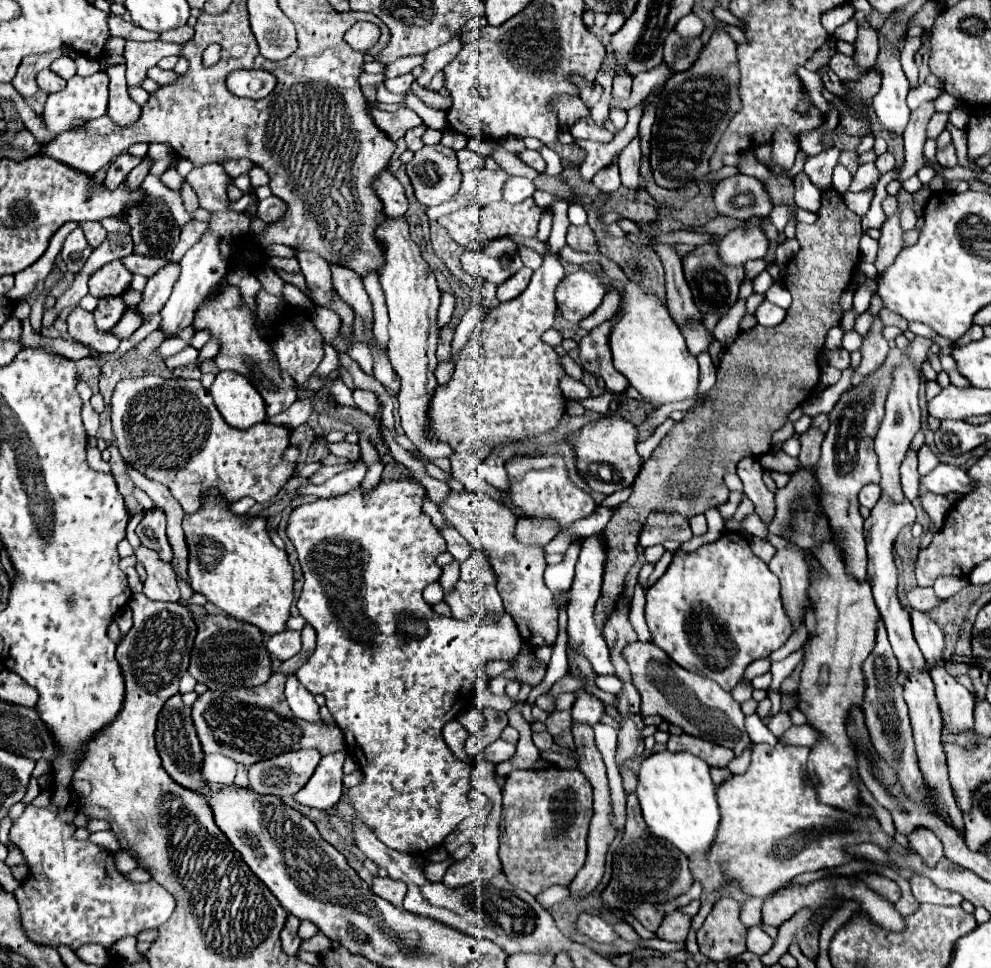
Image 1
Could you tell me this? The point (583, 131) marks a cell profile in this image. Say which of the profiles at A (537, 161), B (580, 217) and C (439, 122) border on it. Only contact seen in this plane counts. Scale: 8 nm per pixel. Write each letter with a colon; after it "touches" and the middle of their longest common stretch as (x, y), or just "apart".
A: apart
B: apart
C: apart

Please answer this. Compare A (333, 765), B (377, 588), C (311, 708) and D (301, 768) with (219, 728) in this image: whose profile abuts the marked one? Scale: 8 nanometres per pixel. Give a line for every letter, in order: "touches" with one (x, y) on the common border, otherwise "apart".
A: touches (333, 752)
B: touches (342, 734)
C: touches (292, 711)
D: touches (286, 752)

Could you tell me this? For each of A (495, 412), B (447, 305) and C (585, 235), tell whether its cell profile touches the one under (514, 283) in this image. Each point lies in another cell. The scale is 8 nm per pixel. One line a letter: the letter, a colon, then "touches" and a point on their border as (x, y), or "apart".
A: touches (520, 293)
B: apart
C: apart

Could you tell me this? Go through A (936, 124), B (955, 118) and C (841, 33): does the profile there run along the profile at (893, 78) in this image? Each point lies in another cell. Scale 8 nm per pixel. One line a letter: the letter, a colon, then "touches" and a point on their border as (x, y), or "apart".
A: apart
B: apart
C: apart

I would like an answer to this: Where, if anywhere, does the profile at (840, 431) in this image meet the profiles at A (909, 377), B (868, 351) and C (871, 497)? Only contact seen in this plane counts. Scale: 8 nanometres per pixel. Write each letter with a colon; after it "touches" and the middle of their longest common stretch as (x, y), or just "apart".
A: touches (884, 411)
B: touches (873, 370)
C: touches (861, 488)

